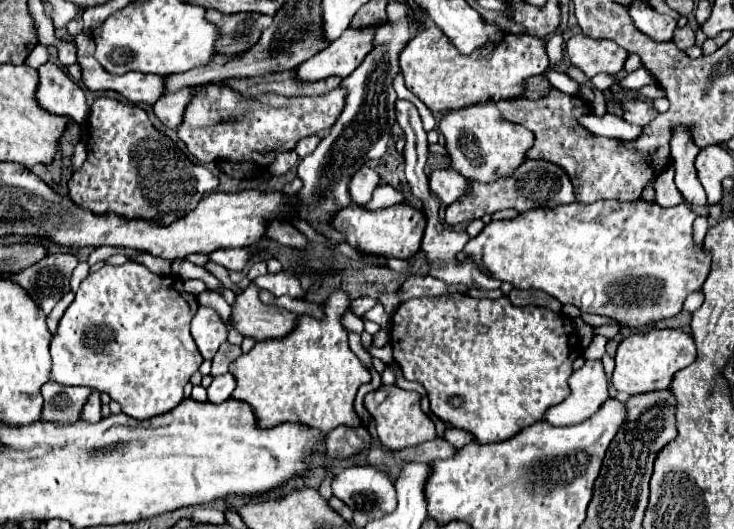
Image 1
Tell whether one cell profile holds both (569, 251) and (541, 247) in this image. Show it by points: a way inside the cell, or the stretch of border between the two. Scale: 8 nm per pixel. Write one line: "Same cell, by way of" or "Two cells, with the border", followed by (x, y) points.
Same cell, by way of (555, 246)

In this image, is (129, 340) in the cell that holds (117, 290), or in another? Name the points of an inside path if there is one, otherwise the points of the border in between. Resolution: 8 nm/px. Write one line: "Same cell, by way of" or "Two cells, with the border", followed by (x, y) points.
Same cell, by way of (126, 320), (130, 331)

